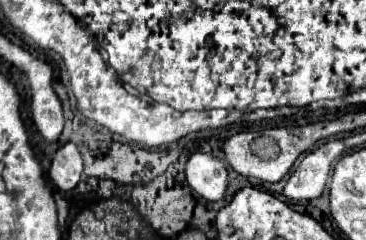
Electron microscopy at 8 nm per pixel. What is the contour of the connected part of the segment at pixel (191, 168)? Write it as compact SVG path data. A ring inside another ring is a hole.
M204 152L190 156L186 164L186 180L202 198L212 202L222 200L228 190L228 170L224 162Z

